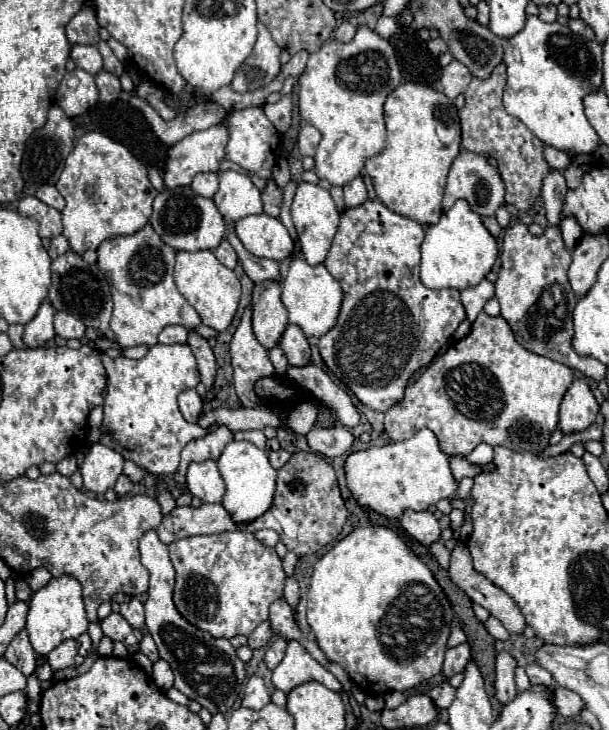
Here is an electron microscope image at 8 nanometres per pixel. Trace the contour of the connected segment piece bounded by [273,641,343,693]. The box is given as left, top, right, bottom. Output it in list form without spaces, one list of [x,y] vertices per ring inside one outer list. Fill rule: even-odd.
[[[289,641],[283,661],[277,669],[273,669],[273,687],[289,693],[291,689],[307,681],[319,681],[337,693],[343,691],[341,683],[323,665],[319,665],[299,641]]]

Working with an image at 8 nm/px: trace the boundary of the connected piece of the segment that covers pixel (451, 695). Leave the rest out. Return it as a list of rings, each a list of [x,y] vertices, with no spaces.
[[[445,679],[443,683],[435,685],[435,687],[429,691],[429,695],[431,695],[431,699],[435,701],[435,705],[437,705],[439,709],[447,709],[447,707],[453,703],[453,699],[455,699],[455,687],[451,687],[451,685],[449,685],[449,679]]]

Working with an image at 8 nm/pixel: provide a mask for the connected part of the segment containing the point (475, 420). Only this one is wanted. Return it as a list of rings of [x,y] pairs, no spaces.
[[[481,311],[469,335],[437,355],[429,367],[407,385],[405,399],[385,413],[385,433],[393,441],[405,441],[413,437],[415,431],[429,427],[439,437],[441,449],[447,455],[469,455],[479,443],[491,447],[501,445],[519,453],[539,453],[547,447],[551,433],[557,429],[557,411],[573,377],[575,375],[567,365],[521,347],[503,317],[489,317]]]

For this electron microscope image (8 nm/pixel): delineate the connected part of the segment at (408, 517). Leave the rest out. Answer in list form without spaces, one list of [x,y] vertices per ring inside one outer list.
[[[407,509],[401,515],[399,521],[405,527],[405,531],[423,545],[431,545],[441,535],[441,527],[439,527],[439,523],[437,523],[437,519],[431,511],[411,511],[411,509]]]

